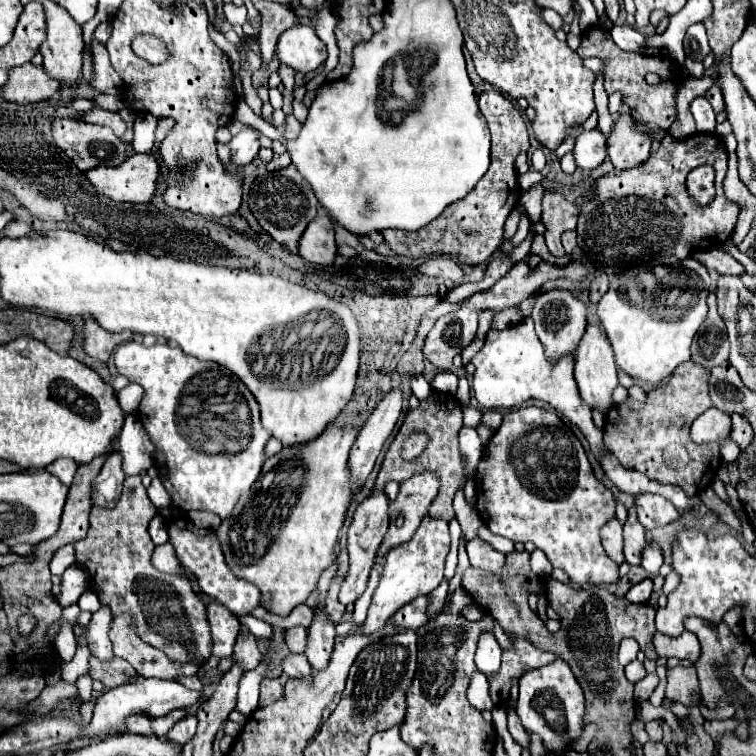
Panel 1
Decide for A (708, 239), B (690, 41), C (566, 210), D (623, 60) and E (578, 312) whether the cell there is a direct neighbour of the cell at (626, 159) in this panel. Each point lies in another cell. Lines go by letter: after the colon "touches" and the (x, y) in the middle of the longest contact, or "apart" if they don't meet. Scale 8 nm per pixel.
A: touches (635, 165)
B: apart
C: apart
D: touches (635, 118)
E: apart

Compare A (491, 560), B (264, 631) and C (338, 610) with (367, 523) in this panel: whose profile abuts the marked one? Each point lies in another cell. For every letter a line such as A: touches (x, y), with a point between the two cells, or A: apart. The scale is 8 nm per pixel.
A: apart
B: apart
C: touches (338, 599)

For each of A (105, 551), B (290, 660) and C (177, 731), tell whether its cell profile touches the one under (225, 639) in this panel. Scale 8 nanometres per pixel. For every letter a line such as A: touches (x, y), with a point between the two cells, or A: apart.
A: touches (210, 629)
B: apart
C: apart

